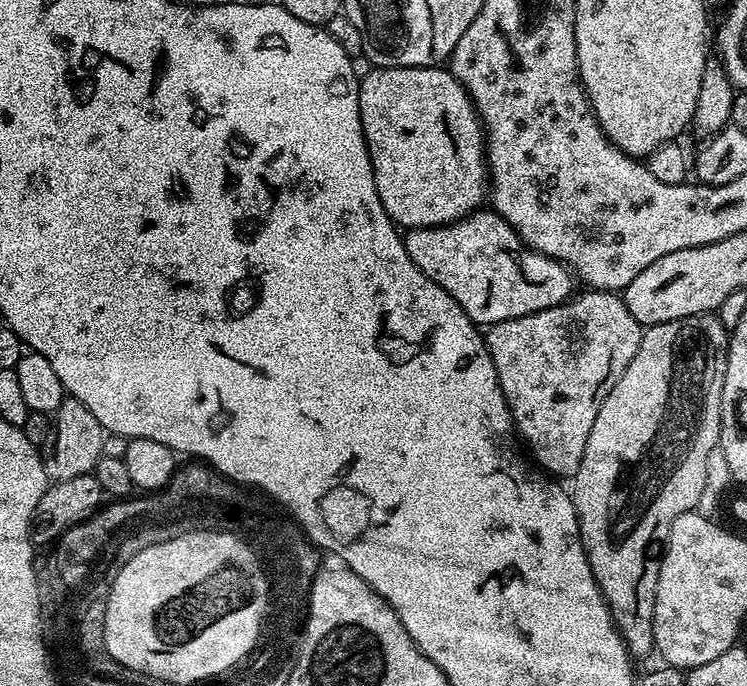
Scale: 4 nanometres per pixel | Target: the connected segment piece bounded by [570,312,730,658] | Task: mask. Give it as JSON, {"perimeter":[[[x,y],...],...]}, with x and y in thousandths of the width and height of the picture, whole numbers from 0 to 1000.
{"perimeter":[[[941,455],[938,461],[908,464],[902,469],[866,474],[859,487],[859,499],[854,499],[854,516],[849,516],[849,522],[843,522],[843,534],[838,534],[838,539],[833,539],[833,551],[827,551],[827,557],[822,557],[822,563],[811,574],[806,592],[801,592],[801,609],[795,609],[795,622],[790,625],[790,638],[784,638],[784,656],[779,656],[779,679],[774,679],[771,692],[763,700],[763,722],[768,732],[779,796],[784,802],[790,831],[801,848],[809,876],[814,880],[830,929],[835,931],[841,952],[849,959],[874,955],[876,872],[884,835],[882,815],[886,809],[889,790],[897,778],[897,767],[902,761],[902,755],[936,742],[940,714],[945,714],[945,679],[950,673],[950,662],[960,657],[967,641],[964,599],[967,598],[967,563],[972,551],[976,494],[976,480],[969,477],[961,459],[952,455]]]}

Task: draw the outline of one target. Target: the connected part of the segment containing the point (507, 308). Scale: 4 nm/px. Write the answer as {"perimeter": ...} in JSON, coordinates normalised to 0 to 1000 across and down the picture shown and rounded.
{"perimeter":[[[639,306],[631,315],[585,332],[553,332],[541,344],[541,357],[554,388],[570,405],[586,411],[639,475],[657,475],[747,446],[768,426],[768,402],[760,386],[716,367],[657,306]]]}

